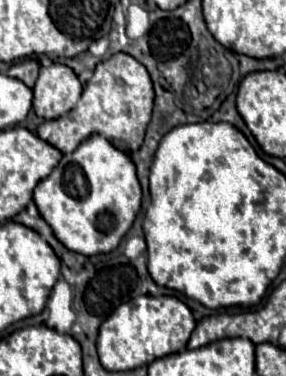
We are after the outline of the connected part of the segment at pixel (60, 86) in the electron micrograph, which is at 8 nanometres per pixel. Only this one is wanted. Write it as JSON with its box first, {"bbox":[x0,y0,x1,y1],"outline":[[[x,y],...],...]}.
{"bbox":[33,64,83,120],"outline":[[[51,64],[49,68],[41,68],[37,84],[33,86],[33,110],[43,120],[55,120],[67,114],[69,110],[73,110],[73,106],[81,98],[81,92],[83,92],[83,84],[79,82],[79,78],[69,66]]]}

